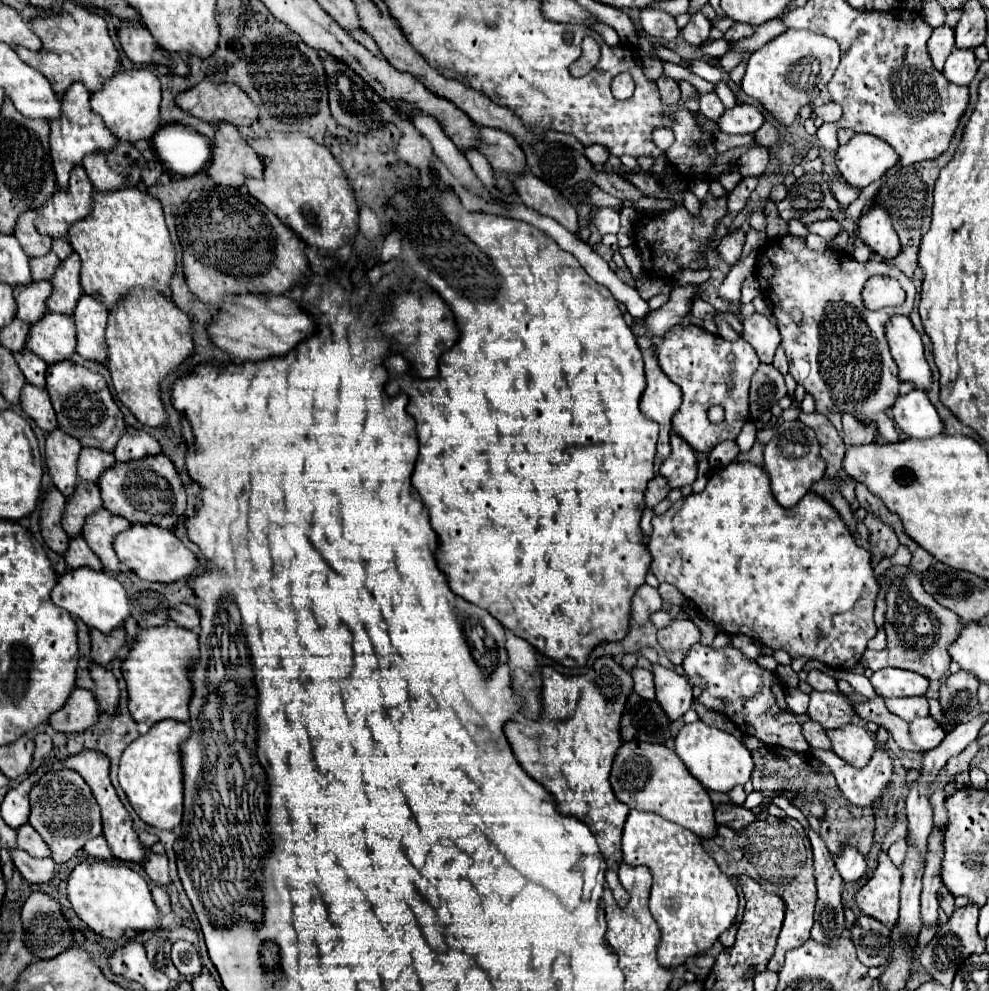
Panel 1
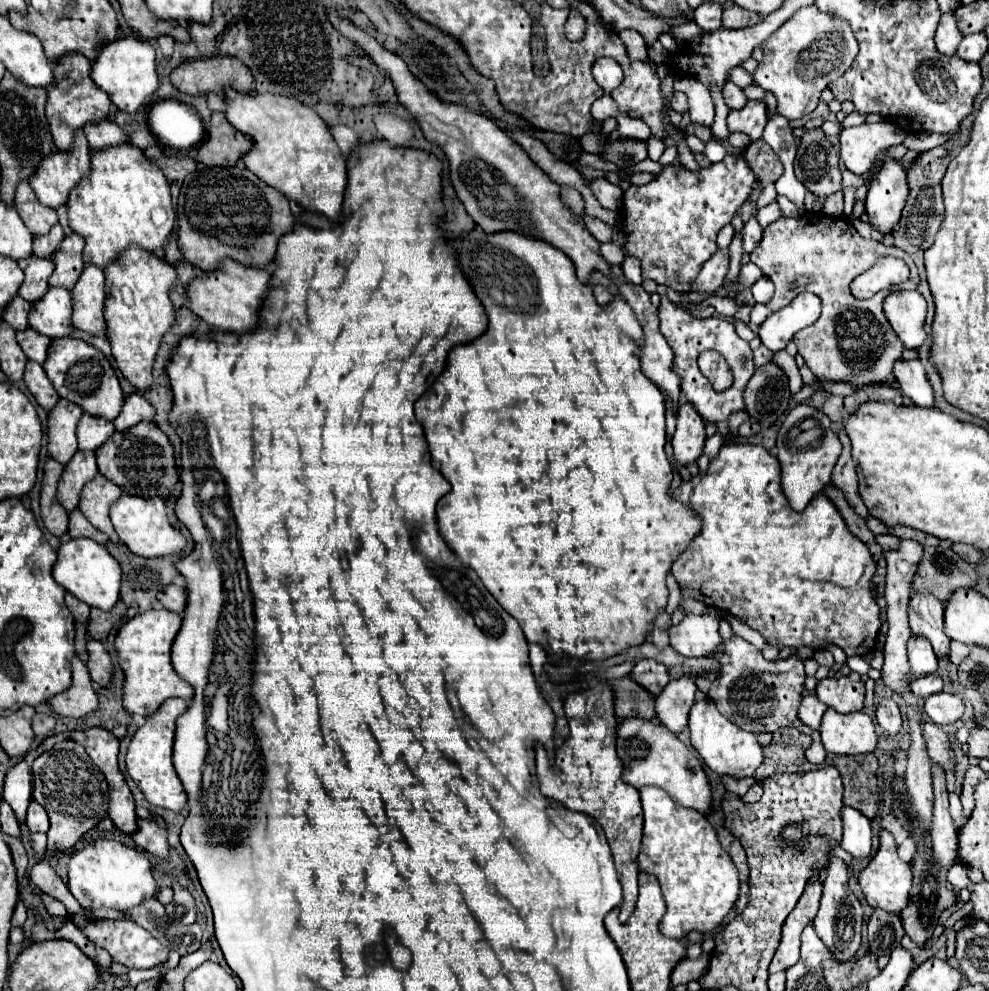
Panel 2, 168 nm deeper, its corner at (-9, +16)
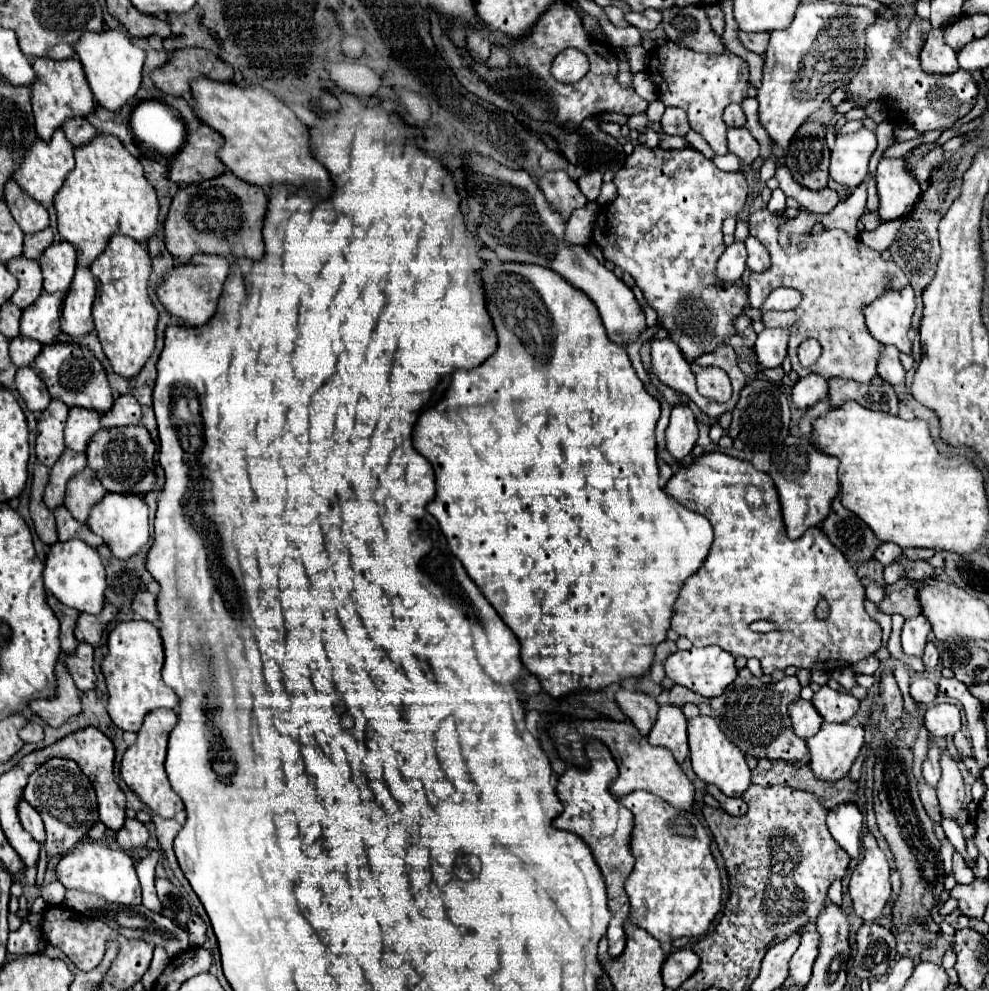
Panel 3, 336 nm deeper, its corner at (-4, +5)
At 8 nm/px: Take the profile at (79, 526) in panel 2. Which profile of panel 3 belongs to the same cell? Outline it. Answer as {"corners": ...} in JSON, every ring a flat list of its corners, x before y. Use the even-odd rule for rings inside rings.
{"corners":[[56,507,54,509,54,517,56,517,56,527,58,527,58,539,60,541,68,541,68,539,74,539,74,537,80,537,82,541,86,541,90,547,98,547,102,545,102,537,94,535,88,525,84,523,78,523,70,511,66,507]]}

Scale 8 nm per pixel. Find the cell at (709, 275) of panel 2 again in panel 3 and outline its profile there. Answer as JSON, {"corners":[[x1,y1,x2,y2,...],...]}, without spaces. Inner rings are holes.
{"corners":[[734,241,730,247,726,247,722,259,718,261,718,279,722,283,734,283,742,277,746,269,746,247,742,241]]}

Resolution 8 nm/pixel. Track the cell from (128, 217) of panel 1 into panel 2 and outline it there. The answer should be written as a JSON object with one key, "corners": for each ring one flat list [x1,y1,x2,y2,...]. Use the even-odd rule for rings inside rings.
{"corners":[[129,142,91,152,91,174,69,194,67,212,73,232,85,238,83,260,101,270,113,264,123,254,123,248,133,244,155,256,163,256,163,248,175,226,175,210,163,172]]}

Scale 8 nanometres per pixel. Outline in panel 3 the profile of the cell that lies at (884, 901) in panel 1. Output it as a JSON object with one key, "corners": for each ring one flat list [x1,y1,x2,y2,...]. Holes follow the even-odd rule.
{"corners":[[872,833,862,837,864,857,858,861,850,877,852,907,866,923,880,917,884,905,892,895,890,867]]}

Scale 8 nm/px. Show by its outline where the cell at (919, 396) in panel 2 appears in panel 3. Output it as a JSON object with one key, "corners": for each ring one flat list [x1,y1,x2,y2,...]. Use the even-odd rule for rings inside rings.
{"corners":[[884,345,884,349,882,349,882,355,878,359,878,375,882,379,886,379,890,385,904,383,906,371,902,369,902,365,898,361,898,351,890,345]]}

